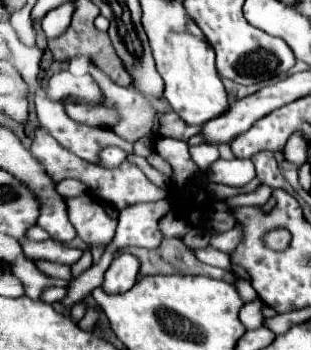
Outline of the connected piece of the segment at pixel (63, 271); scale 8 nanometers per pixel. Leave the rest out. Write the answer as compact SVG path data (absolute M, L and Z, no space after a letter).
M42 259L36 261L35 264L40 269L40 271L46 273L46 275L49 277L68 281L72 279L71 269L68 265L50 262Z

